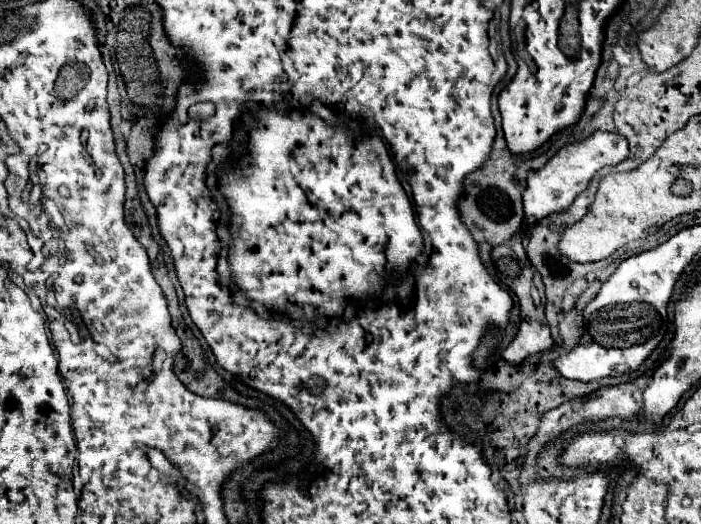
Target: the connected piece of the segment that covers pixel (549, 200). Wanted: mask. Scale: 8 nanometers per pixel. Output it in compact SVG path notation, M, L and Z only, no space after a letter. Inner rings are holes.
M595 131L587 139L579 143L563 145L553 159L549 159L541 169L529 171L527 187L523 191L523 207L527 221L541 221L545 215L563 211L573 203L573 199L587 189L587 183L595 175L595 171L621 163L629 153L629 145L617 133L609 131Z

